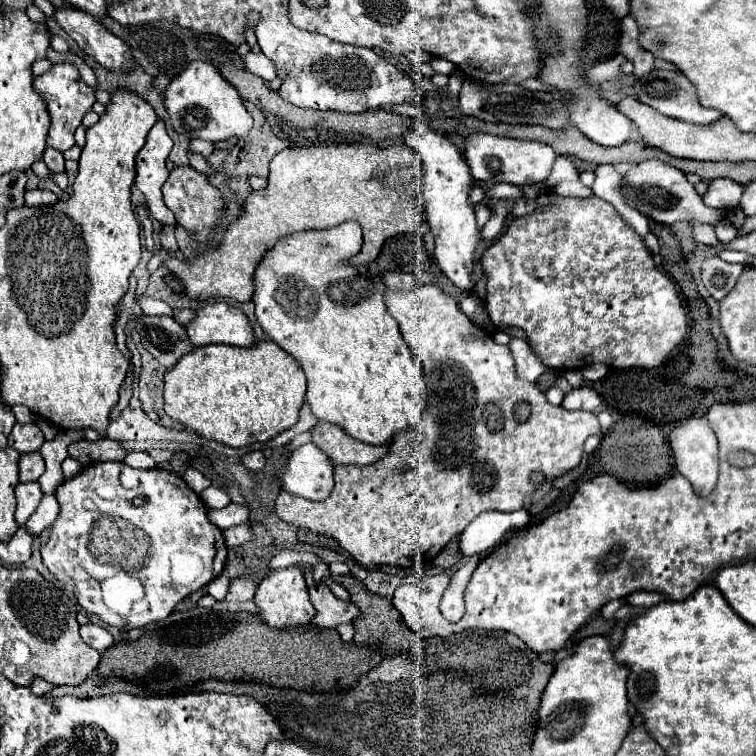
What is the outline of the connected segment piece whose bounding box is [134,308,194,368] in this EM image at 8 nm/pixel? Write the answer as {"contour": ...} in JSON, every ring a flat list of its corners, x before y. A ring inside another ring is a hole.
{"contour":[[136,308,134,314,138,316,134,330,140,334,140,342,162,366,172,368,180,356,194,348,186,330,172,316,146,316,140,308]]}

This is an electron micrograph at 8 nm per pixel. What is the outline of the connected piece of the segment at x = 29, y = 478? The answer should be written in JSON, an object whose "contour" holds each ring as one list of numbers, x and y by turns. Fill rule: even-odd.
{"contour":[[40,452,20,456,20,482,34,482,44,474,44,458]]}

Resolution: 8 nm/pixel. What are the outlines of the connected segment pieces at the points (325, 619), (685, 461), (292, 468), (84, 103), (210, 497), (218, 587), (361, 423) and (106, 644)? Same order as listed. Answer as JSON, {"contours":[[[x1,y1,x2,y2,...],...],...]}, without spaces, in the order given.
{"contours":[[[326,584,310,586,310,602,316,608,312,624,320,628,336,628,338,624,352,622,358,616,358,608,352,602,336,598]],[[688,418,686,422,682,422,680,426,676,426,670,434,670,448,672,448,672,456,676,462,676,470,690,480,692,488,696,492,700,492,700,496,708,496,716,484,718,478,718,442,714,436,714,430,710,428,708,420,702,418]],[[304,444,292,452,280,484,290,494,324,500,334,488,334,464,316,444]],[[54,64,54,68,42,76,36,78,36,90,44,96,50,112,50,132,48,132,48,146,64,152,70,146,74,146,74,130,80,126,82,116,92,108,96,102,94,90,80,78,78,70,72,64]],[[214,486,206,488,206,490,202,492,202,498,204,498,204,502,206,502,212,510,214,510,214,508,224,508,224,506,230,504,228,494,226,494,224,490,220,490,220,488,214,488]],[[221,573,212,580,212,582,210,582,210,586,208,586,208,594,212,594,212,598,214,598,214,600,224,600,226,594,228,594,230,578,224,575,224,573]],[[346,222,346,224,340,224,330,230,298,232,292,236,284,236,262,256,262,262,258,264,258,268,254,272,254,298,252,300,256,304,256,318,258,318,258,324,264,330,264,334,300,362,300,366,308,378,306,400,310,402,310,408,318,416,318,420,342,426,342,428,346,428,346,432,350,432,350,436,354,436,366,444,378,446,378,444,390,442,394,438,394,434,398,434,398,432,406,430,408,426,414,426,422,420,422,412,426,406,426,382,424,382,424,374,422,374,422,364,412,356,412,352,408,350,408,342,404,342,404,338,400,334,398,322,386,310,386,304,384,304,386,284,382,282,380,276,372,276,368,272,362,274,354,264,350,264,350,258,356,256,360,252,360,248,362,248,362,232,360,232,358,224,354,224,354,222]],[[96,624,80,626,80,636,86,644,96,648,101,653,114,644,112,635,106,632,102,626,96,626]]]}

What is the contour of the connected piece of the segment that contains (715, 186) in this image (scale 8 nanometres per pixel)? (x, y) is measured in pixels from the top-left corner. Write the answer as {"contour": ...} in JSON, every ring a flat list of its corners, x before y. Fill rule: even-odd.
{"contour":[[714,180,708,184,708,192,704,196,704,204,720,210,732,210,740,204,744,188,734,184,732,180]]}

